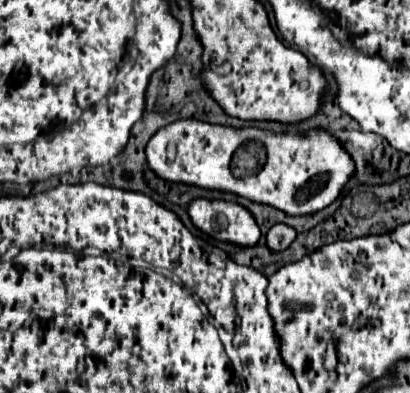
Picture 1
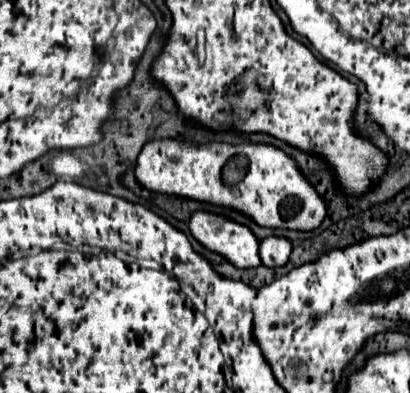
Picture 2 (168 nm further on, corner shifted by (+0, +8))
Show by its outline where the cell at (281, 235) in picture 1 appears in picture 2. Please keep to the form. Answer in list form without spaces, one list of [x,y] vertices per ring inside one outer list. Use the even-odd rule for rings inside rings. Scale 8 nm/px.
[[[267,236],[265,240],[261,240],[259,246],[259,254],[261,254],[261,262],[269,268],[277,268],[283,266],[291,254],[291,240],[283,238],[283,236]]]

